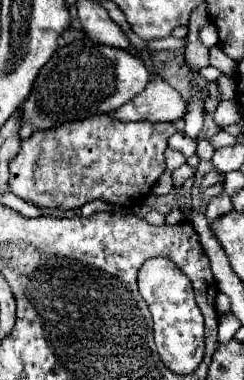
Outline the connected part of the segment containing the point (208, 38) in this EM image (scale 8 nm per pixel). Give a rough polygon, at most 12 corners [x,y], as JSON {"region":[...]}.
{"region":[[212,23],[200,29],[200,39],[207,48],[218,43],[218,33]]}

